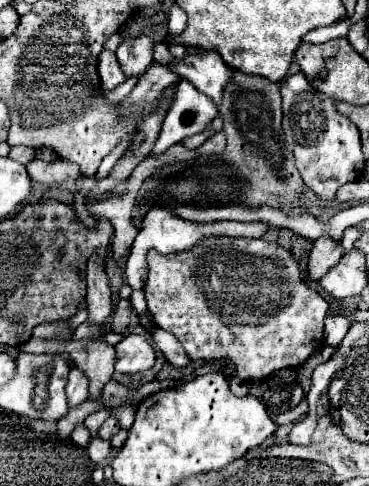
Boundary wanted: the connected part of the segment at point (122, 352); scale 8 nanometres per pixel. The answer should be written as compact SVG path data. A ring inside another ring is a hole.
M126 334L116 344L116 364L114 370L120 374L136 374L146 372L154 366L156 354L152 344L138 334Z

